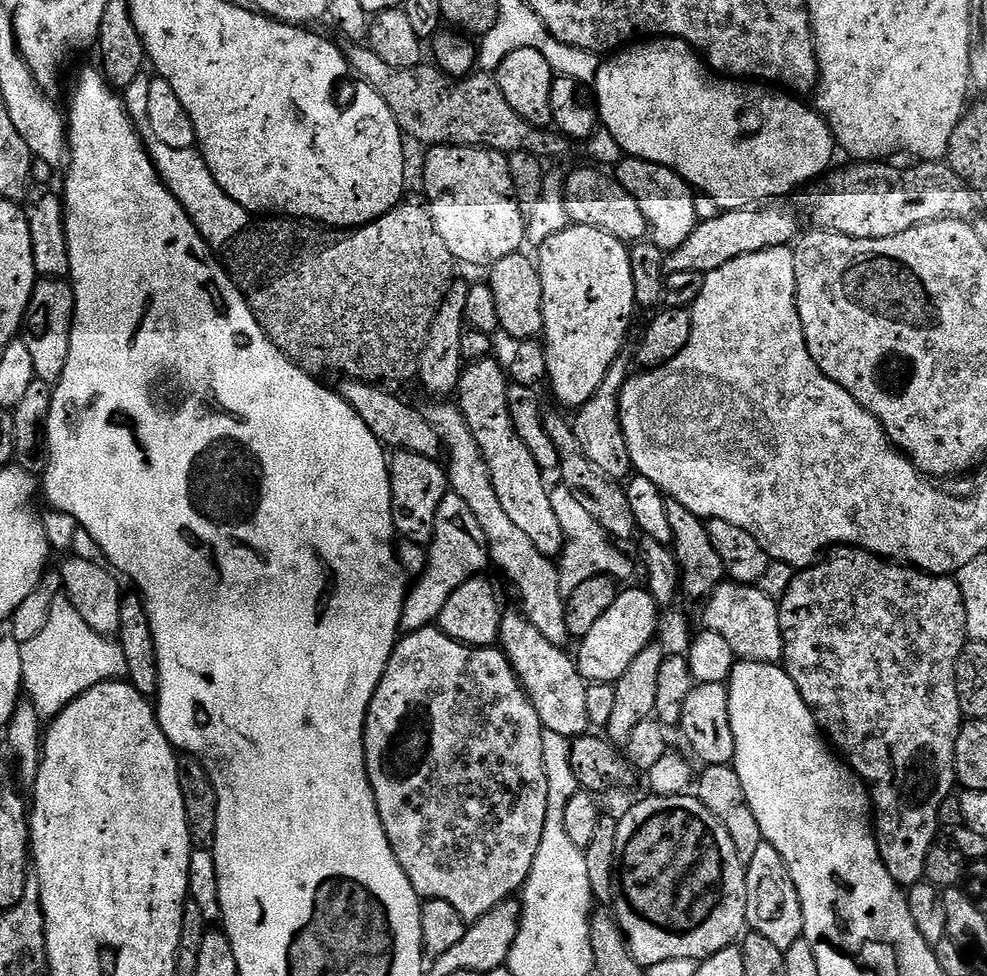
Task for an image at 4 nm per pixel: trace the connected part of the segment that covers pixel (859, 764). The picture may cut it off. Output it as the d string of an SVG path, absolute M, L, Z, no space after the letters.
M855 546L837 547L835 550L829 551L823 559L813 564L812 567L797 571L793 576L796 577L789 582L784 597L779 597L778 600L780 625L784 639L782 667L794 682L794 686L798 686L798 694L802 694L806 706L810 706L823 735L843 756L848 767L867 784L874 805L876 841L880 847L882 862L886 866L886 870L890 870L896 883L901 886L921 883L924 880L924 871L926 870L926 854L937 839L936 832L940 830L939 806L942 805L946 797L953 795L954 789L957 787L956 771L954 770L954 746L958 742L962 713L958 702L956 667L958 666L958 654L962 654L964 645L970 640L962 590L956 585L952 576L931 576L928 572L917 572L915 568L889 562Z

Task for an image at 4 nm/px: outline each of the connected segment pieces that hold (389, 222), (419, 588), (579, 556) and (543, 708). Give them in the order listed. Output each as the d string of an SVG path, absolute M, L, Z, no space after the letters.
M407 202L395 204L389 212L382 214L376 220L371 220L368 224L360 225L359 228L329 228L295 218L261 219L264 220L261 224L253 223L239 238L232 241L226 252L228 255L226 271L235 282L238 291L243 294L255 320L274 342L274 346L278 346L280 352L305 372L309 374L344 372L340 374L349 380L360 380L364 384L377 386L396 386L392 384L404 384L407 380L415 381L418 358L421 357L422 350L429 340L430 326L433 325L448 288L454 283L452 276L454 261L450 250L446 250L446 242L442 242L442 234L438 234L434 226L431 211L423 203L420 204L407 204Z
M448 491L442 498L442 506L438 506L438 518L434 522L434 538L431 544L427 545L428 565L426 570L413 583L416 584L413 588L411 585L410 591L404 598L402 614L400 615L401 633L417 632L435 625L442 614L442 606L446 606L450 594L454 594L454 590L458 590L458 586L462 586L466 581L473 580L474 577L481 575L485 571L484 567L489 567L490 553L482 543L481 537L483 535L482 526L478 526L478 518L474 518L470 506L466 506L466 502L462 502L462 498L458 498L456 492Z
M558 484L550 490L551 505L553 507L554 514L558 517L558 522L562 525L564 534L564 549L558 558L558 567L560 570L560 585L562 586L562 592L565 597L572 594L575 590L578 590L582 586L583 582L588 582L590 578L596 578L598 576L611 576L612 579L623 582L633 576L634 564L633 562L619 549L621 548L611 536L608 535L604 528L598 524L594 518L591 518L590 514L578 503L573 492L563 484Z
M519 611L503 613L500 621L499 647L516 671L521 686L526 690L545 732L553 732L565 738L583 736L590 725L586 712L586 696L589 685L576 669L575 659L565 649L554 646L547 638L530 626Z

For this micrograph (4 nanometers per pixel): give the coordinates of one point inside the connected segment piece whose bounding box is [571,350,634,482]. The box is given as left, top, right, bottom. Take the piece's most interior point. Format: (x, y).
(597, 425)

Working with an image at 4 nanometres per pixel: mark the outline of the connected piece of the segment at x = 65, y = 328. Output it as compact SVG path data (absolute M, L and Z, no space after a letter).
M37 279L18 336L26 342L26 350L30 350L38 380L54 386L62 378L62 370L66 370L66 358L70 358L70 334L75 317L76 295L71 283L67 279Z

